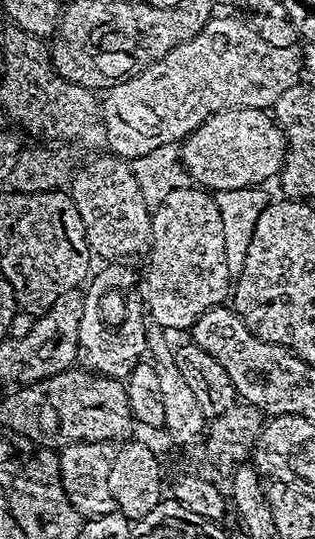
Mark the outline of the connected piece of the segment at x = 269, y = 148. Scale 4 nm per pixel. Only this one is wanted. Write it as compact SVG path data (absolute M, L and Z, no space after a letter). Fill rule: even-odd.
M222 110L219 114L212 114L199 129L184 139L184 161L188 177L198 187L209 192L256 187L256 182L263 182L280 170L285 162L285 144L287 145L286 131L265 110Z

